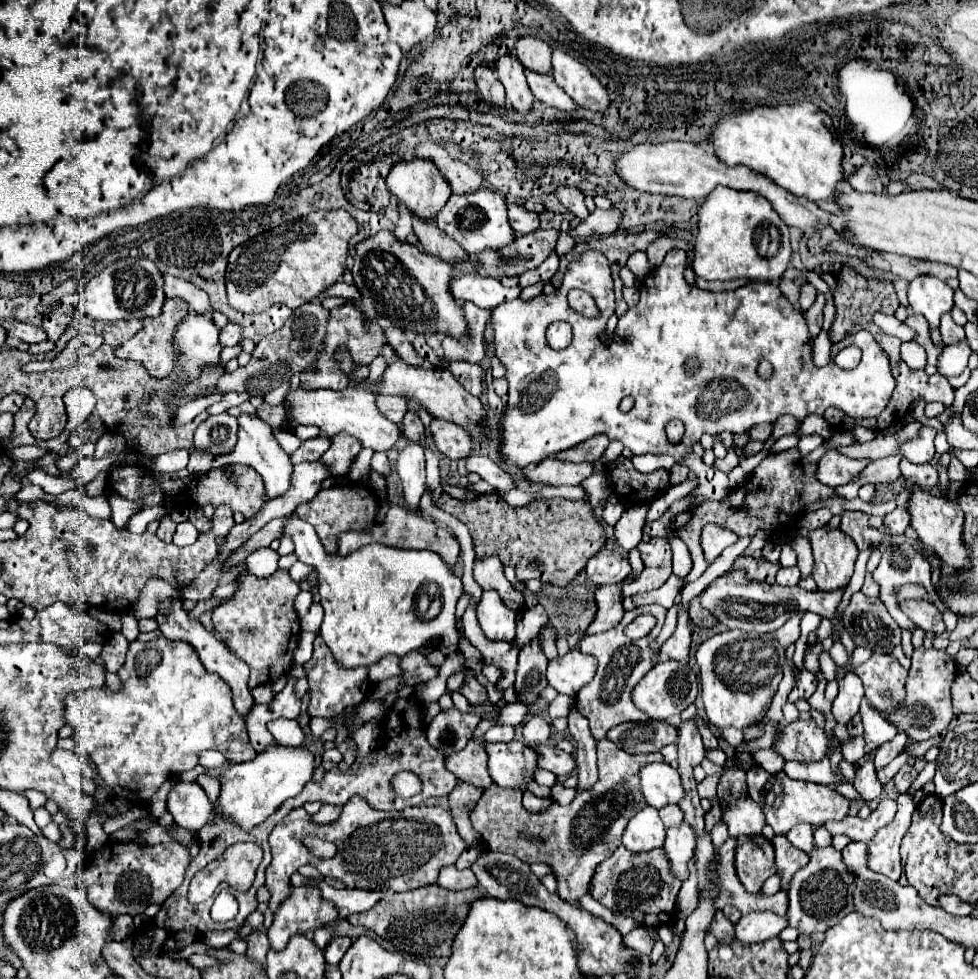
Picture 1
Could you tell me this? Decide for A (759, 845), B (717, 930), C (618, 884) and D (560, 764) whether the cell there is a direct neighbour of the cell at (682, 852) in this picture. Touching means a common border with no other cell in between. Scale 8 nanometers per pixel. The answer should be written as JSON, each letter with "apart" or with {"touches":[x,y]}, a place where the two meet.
{"A":"apart","B":"apart","C":{"touches":[672,865]},"D":"apart"}

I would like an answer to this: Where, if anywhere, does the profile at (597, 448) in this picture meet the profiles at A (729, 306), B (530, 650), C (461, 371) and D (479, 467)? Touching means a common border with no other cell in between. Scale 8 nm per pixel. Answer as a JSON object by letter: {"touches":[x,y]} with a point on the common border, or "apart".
{"A":{"touches":[585,440]},"B":"apart","C":"apart","D":"apart"}

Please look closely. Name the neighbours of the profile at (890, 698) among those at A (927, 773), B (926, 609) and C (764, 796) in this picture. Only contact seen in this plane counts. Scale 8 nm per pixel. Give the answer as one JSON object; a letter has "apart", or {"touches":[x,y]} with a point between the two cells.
{"A":"apart","B":"apart","C":"apart"}

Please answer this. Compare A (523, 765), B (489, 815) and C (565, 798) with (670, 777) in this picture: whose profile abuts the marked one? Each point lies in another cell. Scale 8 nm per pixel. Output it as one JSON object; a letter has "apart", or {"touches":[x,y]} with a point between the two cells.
{"A":"apart","B":{"touches":[639,779]},"C":"apart"}

